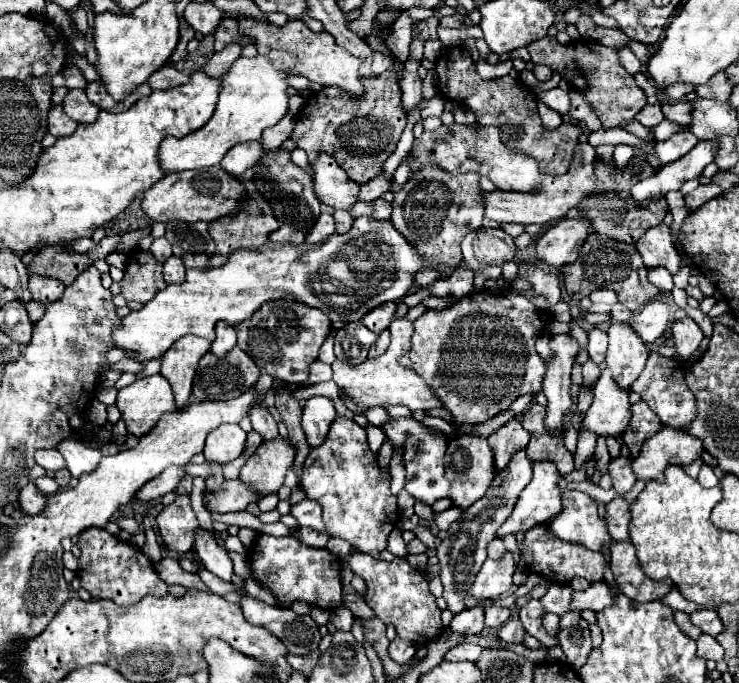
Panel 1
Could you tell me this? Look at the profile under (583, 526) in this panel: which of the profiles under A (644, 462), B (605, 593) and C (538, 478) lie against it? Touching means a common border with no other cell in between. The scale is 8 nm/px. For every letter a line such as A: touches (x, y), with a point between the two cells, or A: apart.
A: apart
B: apart
C: touches (561, 506)

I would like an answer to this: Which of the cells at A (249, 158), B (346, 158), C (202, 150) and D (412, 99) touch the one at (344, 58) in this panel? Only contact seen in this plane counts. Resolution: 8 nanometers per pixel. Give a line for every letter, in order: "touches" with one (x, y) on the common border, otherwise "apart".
A: apart
B: touches (344, 92)
C: touches (282, 50)
D: apart

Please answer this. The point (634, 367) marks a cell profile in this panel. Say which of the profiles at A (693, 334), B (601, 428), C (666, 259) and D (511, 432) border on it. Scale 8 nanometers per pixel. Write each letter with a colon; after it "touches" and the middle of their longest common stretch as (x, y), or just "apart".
A: apart
B: touches (615, 379)
C: apart
D: apart

